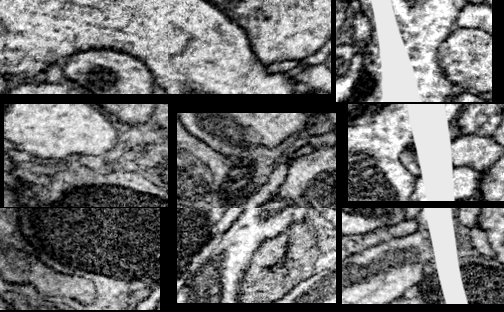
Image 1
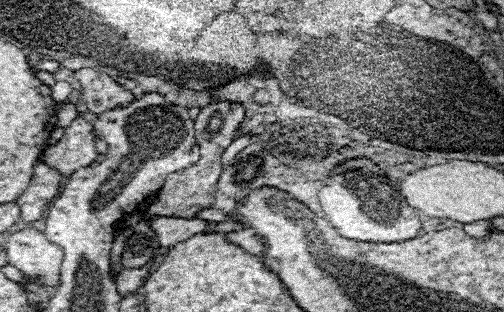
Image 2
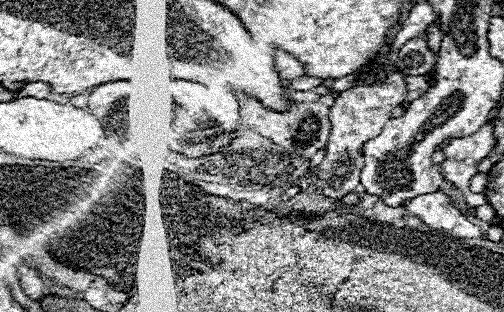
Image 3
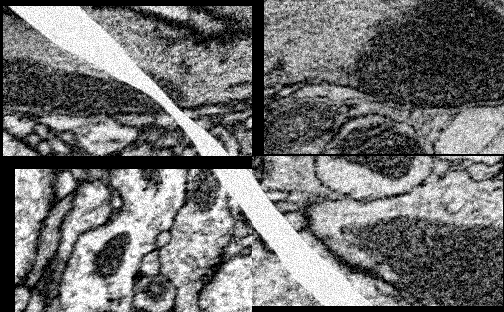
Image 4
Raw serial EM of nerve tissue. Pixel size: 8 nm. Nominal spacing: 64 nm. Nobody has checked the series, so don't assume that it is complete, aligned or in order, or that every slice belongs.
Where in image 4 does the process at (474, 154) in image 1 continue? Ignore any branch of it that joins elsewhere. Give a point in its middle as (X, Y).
(92, 205)

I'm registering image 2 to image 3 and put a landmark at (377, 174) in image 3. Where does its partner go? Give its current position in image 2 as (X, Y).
(171, 132)

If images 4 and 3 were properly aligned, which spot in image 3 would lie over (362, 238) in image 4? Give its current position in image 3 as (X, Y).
(208, 46)

